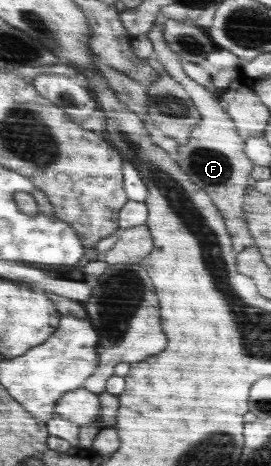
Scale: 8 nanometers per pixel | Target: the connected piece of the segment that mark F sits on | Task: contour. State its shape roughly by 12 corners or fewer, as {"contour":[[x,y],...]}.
{"contour":[[163,37],[158,63],[200,114],[176,160],[210,194],[238,255],[255,243],[245,216],[253,162],[218,94],[193,81]]}

